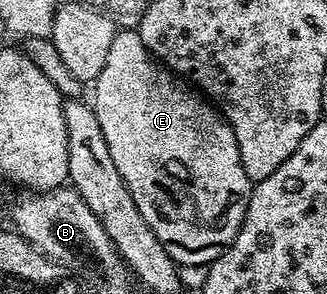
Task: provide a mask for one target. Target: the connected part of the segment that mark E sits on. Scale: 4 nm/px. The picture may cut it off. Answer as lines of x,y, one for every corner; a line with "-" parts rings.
131,29
131,31
116,30
113,45
109,45
109,57
105,57
105,69
101,69
101,73
95,79
93,90
95,90
95,99
93,98
95,116
98,123
101,124
101,133
105,133
105,145
109,145
113,165
117,165
117,173
121,173
137,209
141,209
141,217
145,217
149,229
153,229
157,241
161,241
161,245
165,245
165,249
176,264
201,266
214,263
218,255
223,254
228,245
237,237
237,233
241,229
241,221
247,212
253,186
253,180
245,173
245,165
241,165
241,153
237,145
237,137
233,133
233,129
227,124
227,120
202,94
196,93
190,86
180,82
150,51
147,51
138,30
135,29

